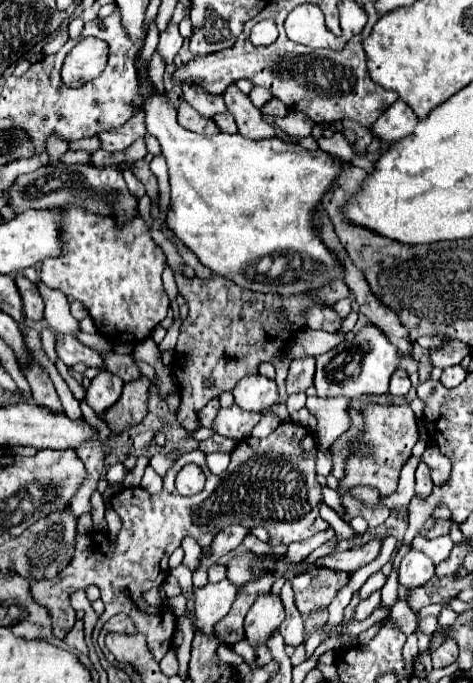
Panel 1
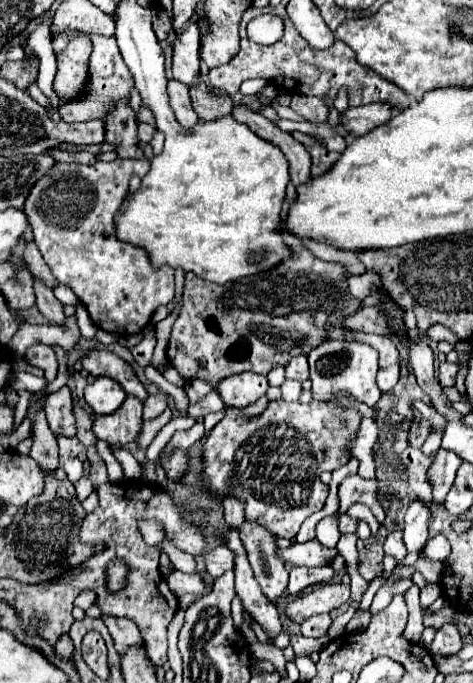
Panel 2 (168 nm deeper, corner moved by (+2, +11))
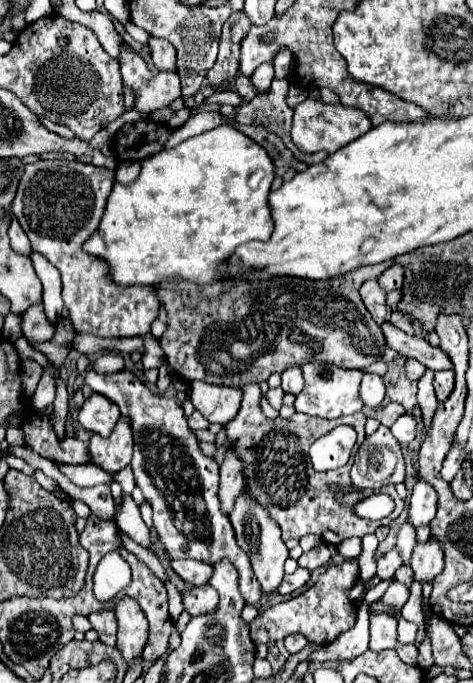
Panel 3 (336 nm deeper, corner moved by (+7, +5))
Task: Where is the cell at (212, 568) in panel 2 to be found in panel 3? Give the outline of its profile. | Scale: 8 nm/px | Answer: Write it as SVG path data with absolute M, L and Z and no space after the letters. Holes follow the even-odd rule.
M175 560L171 562L173 570L187 582L191 582L193 586L203 586L211 580L213 574L213 566L209 562L199 562L199 560Z

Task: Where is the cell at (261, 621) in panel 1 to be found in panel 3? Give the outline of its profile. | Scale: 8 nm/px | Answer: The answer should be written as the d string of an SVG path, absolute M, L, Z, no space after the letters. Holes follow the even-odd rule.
M247 494L239 496L239 502L235 504L235 510L231 512L229 520L231 520L233 528L235 528L235 538L237 538L239 548L251 560L255 578L259 580L259 584L263 588L263 594L269 596L269 594L277 592L279 582L283 580L283 574L285 574L283 572L283 564L285 564L285 560L289 556L289 550L287 550L287 546L281 540L279 526L275 526L275 522L271 522L269 514L253 498L247 498Z

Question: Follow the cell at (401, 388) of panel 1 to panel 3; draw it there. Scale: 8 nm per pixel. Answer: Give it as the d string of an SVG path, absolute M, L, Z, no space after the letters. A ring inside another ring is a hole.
M365 374L361 380L359 394L369 408L377 408L385 398L385 384L379 374Z

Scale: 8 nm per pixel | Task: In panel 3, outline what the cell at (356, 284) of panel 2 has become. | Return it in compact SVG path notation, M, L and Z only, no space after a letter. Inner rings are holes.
M399 264L387 268L379 278L377 278L379 286L385 290L385 292L391 292L391 290L397 290L403 282L403 268Z

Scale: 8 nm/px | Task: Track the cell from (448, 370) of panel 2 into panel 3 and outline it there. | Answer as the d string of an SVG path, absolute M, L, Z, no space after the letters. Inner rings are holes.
M439 370L439 372L435 372L433 386L435 386L435 392L437 392L437 400L439 402L447 400L447 396L453 390L453 370Z

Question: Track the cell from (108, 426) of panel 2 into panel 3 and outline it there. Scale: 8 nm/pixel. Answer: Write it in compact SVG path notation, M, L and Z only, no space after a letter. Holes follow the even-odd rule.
M121 416L113 432L103 438L99 434L91 436L89 454L93 464L101 466L107 472L119 472L131 462L133 454L133 434L127 416Z

